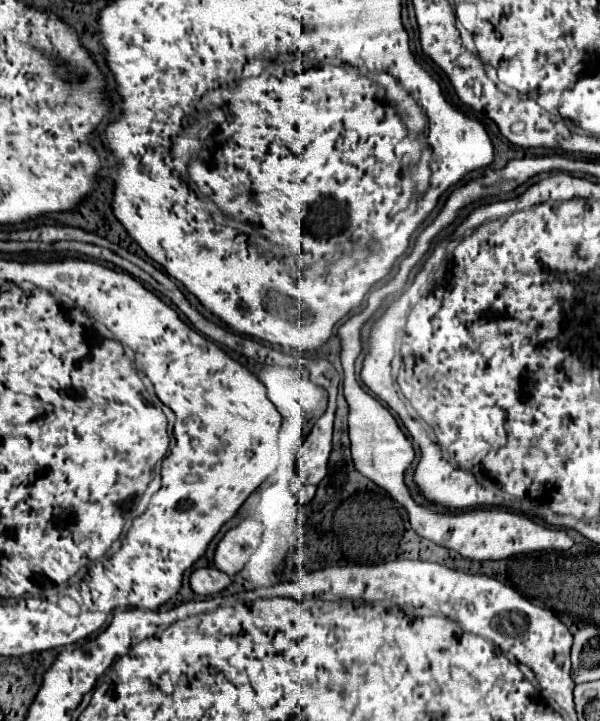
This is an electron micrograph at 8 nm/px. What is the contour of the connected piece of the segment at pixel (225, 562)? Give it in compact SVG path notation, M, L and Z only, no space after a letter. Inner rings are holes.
M244 520L240 526L228 530L214 554L216 568L234 578L246 564L248 556L258 548L260 538L262 524L256 520Z

